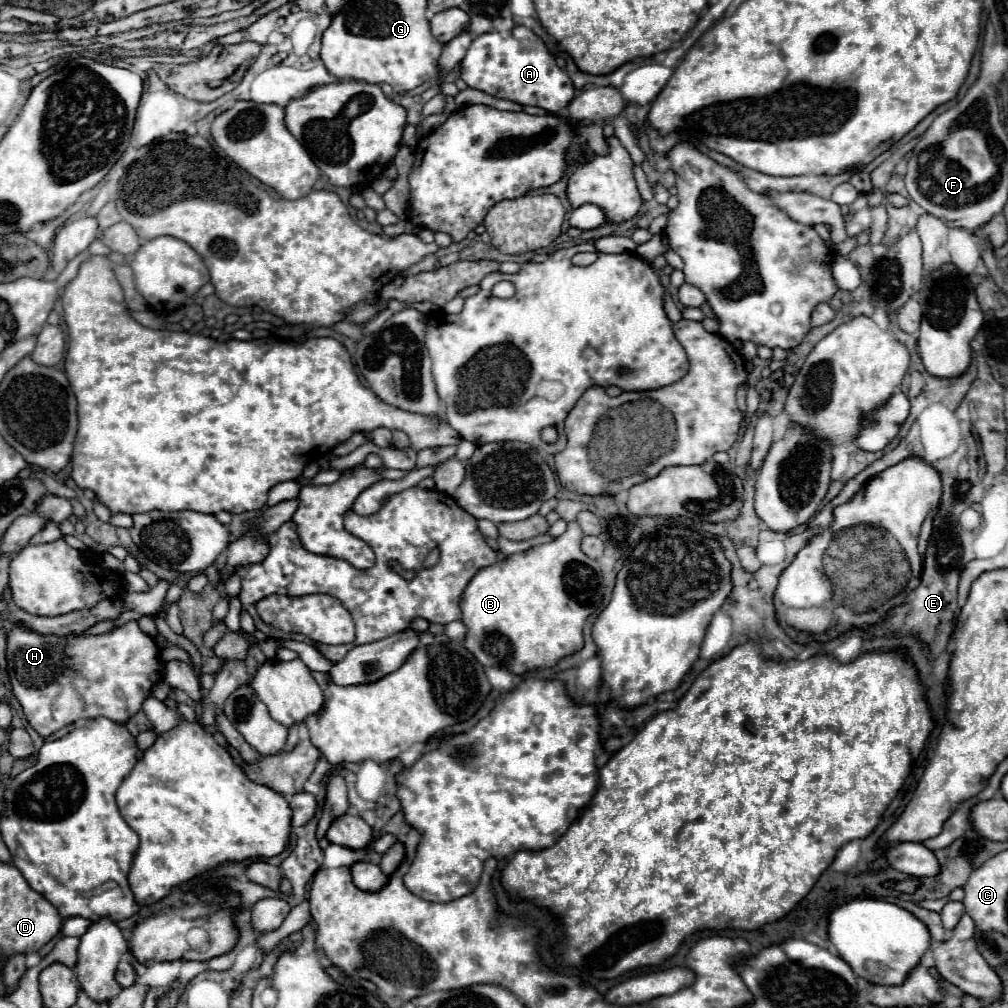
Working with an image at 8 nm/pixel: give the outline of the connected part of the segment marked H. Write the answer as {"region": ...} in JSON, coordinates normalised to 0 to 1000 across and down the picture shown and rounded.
{"region":[[[136,616],[86,634],[76,634],[74,630],[45,632],[13,620],[7,636],[7,658],[13,689],[41,731],[49,731],[76,713],[106,711],[122,719],[140,705],[152,680],[164,672],[158,642],[138,624]]]}

